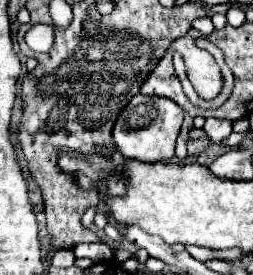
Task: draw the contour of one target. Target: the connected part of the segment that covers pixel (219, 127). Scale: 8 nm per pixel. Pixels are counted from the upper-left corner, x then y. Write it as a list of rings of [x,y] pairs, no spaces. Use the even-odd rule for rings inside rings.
[[[208,118],[204,124],[204,132],[214,140],[214,142],[222,142],[224,138],[230,136],[232,132],[232,122],[228,120],[218,120],[218,118]]]

